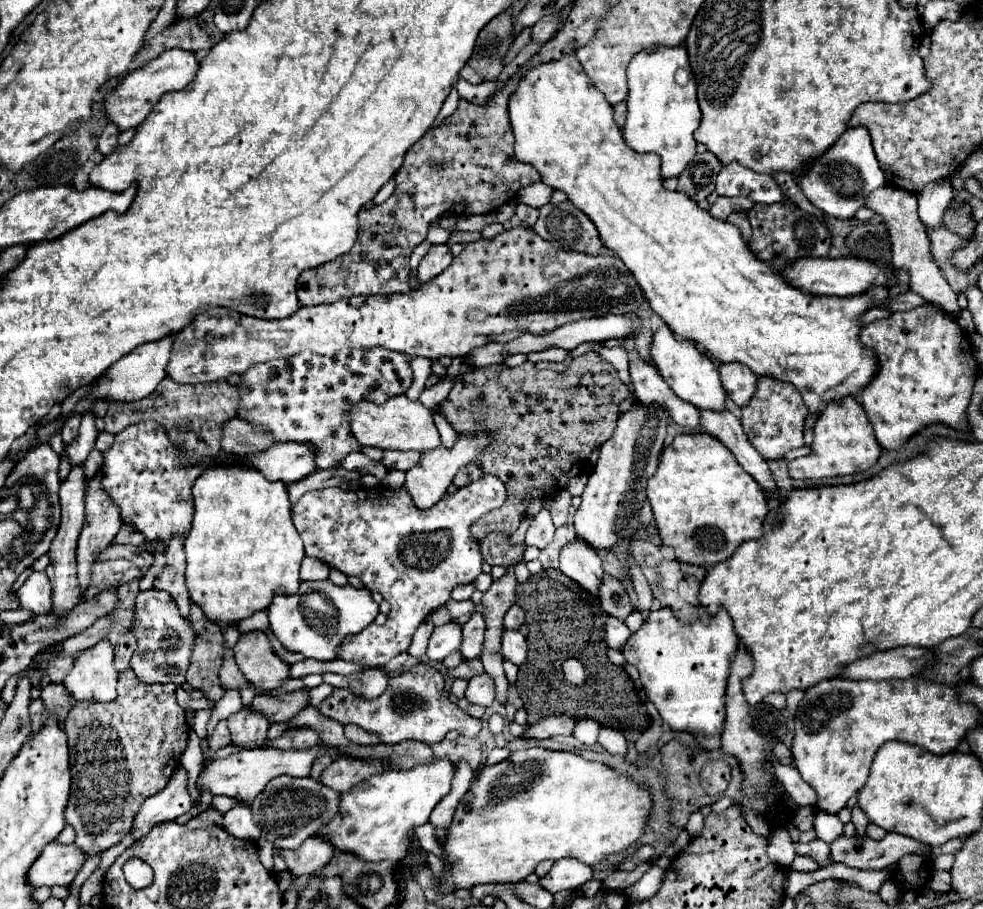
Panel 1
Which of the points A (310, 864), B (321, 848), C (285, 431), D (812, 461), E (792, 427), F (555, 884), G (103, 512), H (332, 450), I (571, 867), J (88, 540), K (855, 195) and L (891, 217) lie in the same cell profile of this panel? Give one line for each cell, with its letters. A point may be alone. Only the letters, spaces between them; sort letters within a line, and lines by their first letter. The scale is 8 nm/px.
A B
C H
D
E
F I
G J
K
L

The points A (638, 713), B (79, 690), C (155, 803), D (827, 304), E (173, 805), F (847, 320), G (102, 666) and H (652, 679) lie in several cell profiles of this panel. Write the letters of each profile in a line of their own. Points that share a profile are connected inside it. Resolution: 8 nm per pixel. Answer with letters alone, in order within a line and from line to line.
A
B G
C E
D F
H

